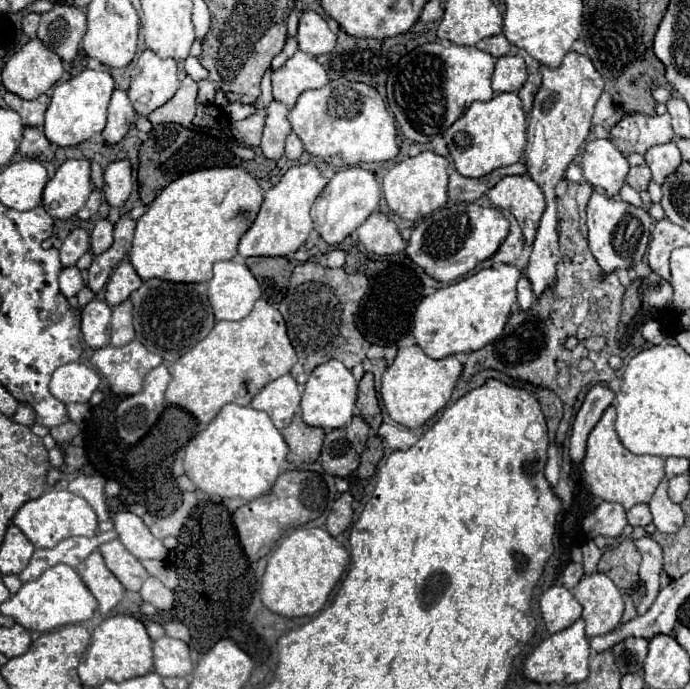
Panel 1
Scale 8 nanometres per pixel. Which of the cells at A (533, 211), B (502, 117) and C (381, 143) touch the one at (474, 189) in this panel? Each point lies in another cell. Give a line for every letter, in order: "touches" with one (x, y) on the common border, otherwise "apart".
A: touches (501, 178)
B: touches (484, 174)
C: apart

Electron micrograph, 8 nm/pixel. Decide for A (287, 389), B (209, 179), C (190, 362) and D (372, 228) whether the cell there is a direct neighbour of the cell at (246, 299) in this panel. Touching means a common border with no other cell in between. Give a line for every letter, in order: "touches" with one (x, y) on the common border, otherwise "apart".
A: apart
B: touches (216, 262)
C: touches (240, 318)
D: apart

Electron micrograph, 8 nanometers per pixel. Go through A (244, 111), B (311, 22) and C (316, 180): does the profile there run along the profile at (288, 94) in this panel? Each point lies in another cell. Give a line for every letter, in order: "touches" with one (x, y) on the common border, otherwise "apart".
A: apart
B: touches (306, 52)
C: apart

